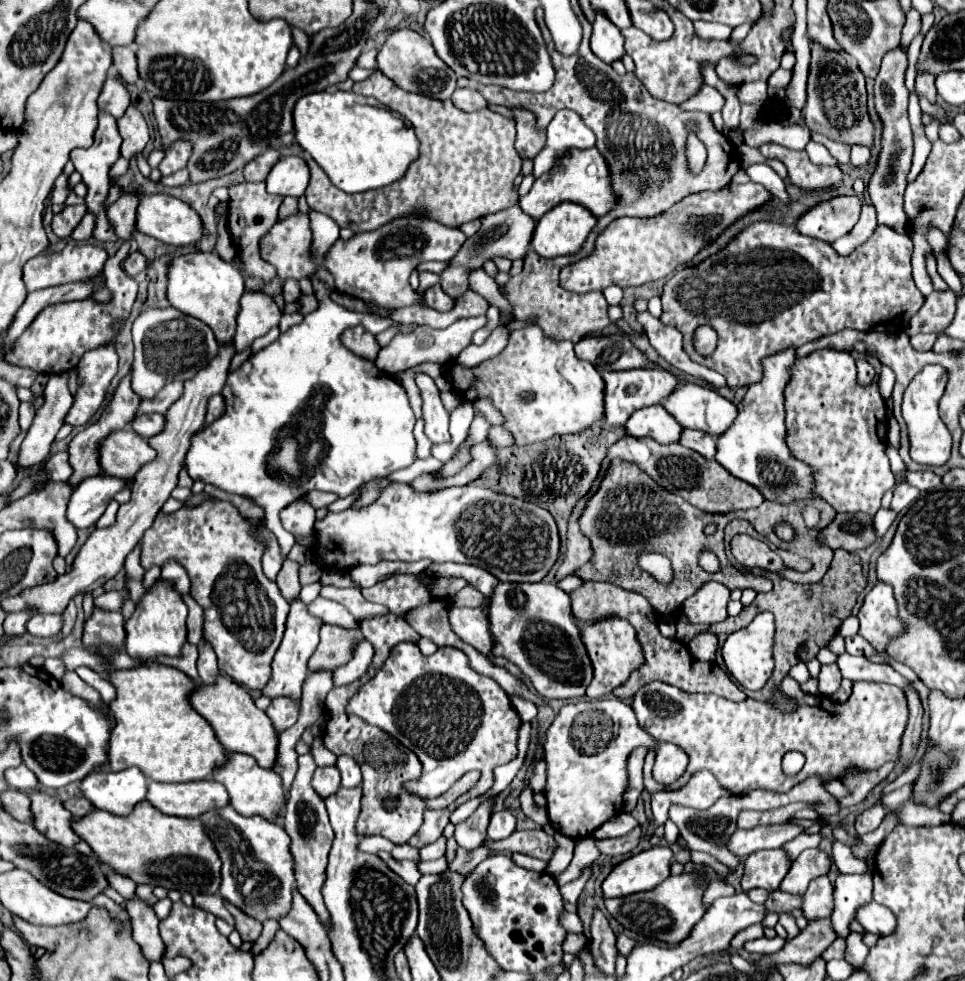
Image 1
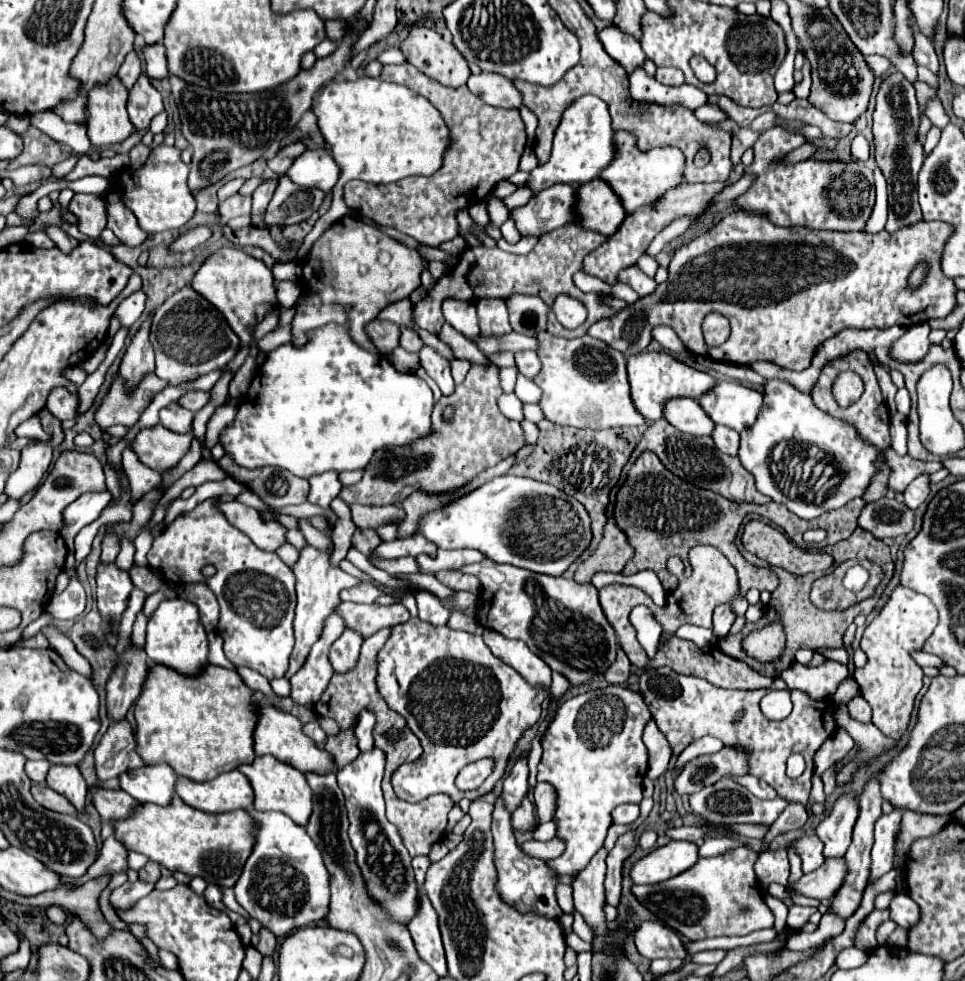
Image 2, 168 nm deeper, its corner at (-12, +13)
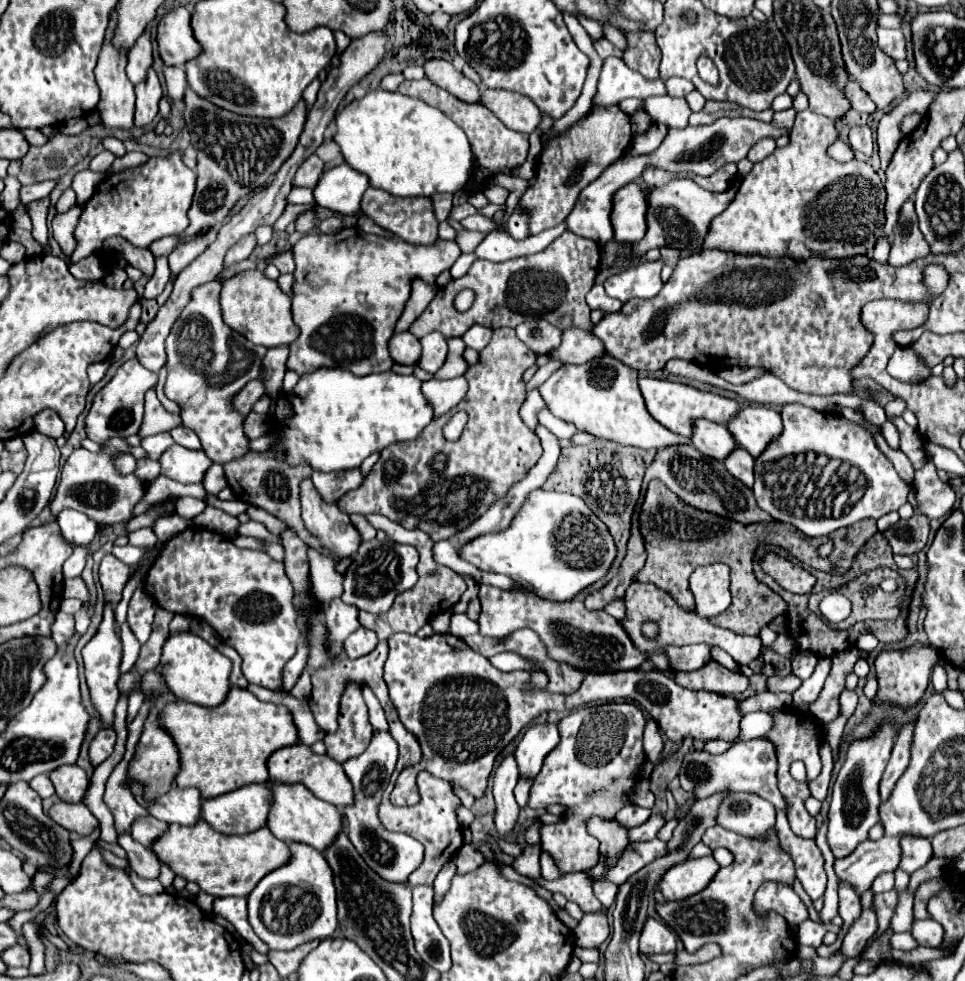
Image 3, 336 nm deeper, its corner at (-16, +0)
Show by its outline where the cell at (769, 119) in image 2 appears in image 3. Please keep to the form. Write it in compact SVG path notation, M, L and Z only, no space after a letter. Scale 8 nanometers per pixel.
M764 138L751 147L747 158L753 162L761 162L769 156L776 148L776 142L773 138Z

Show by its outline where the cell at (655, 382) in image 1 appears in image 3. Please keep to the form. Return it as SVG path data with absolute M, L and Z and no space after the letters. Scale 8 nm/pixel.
M640 378L640 392L644 396L650 416L656 422L660 422L664 428L668 428L680 436L690 436L692 420L696 420L696 418L706 418L706 420L712 420L718 424L726 424L738 412L736 400L718 396L714 392L704 392L704 390L692 388L682 382L670 382L670 380L660 380L660 378Z

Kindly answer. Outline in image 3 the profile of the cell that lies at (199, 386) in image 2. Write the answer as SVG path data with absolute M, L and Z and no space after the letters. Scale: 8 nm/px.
M162 432L142 438L142 448L146 450L148 458L152 458L152 460L156 460L160 456L160 452L164 452L172 444L174 444L174 440L169 432Z

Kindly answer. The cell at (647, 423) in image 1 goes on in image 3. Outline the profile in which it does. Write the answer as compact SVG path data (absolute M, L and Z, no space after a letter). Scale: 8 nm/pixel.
M700 418L692 424L690 444L706 456L724 460L724 456L728 456L728 452L732 452L732 448L736 446L736 440L726 426Z

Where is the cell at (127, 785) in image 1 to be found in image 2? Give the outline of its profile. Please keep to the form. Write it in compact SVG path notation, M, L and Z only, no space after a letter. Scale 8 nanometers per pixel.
M160 763L124 773L120 777L120 787L140 803L168 805L176 793L176 781L176 771L172 771L172 767L168 767L166 763Z

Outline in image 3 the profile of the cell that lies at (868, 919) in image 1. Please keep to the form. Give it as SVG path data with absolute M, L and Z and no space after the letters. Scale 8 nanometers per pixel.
M914 920L910 934L914 936L914 940L920 946L930 946L930 948L938 948L944 930L940 928L940 924L936 924L936 920Z

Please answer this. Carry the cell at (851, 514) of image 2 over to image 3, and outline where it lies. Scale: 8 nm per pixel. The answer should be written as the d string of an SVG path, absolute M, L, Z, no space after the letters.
M652 480L648 484L642 510L640 510L640 532L644 538L646 548L646 564L638 572L638 582L652 582L666 590L680 606L694 608L694 598L688 588L688 578L694 572L696 566L712 564L712 562L726 562L732 570L732 604L730 608L714 616L712 624L720 628L732 630L736 634L758 634L760 626L770 624L770 620L778 614L786 614L786 602L780 594L774 594L766 584L758 582L752 572L752 556L758 542L772 542L776 546L786 548L792 556L796 556L800 562L810 564L816 570L848 570L852 564L852 558L856 556L858 548L868 540L868 536L876 534L876 520L866 518L856 522L854 526L848 526L844 530L836 530L826 540L834 542L832 554L822 560L816 556L816 546L822 542L822 538L808 538L800 530L792 528L792 524L784 524L778 520L772 522L756 522L756 524L740 524L736 520L704 512L698 508L692 508L690 504L682 502L672 490L668 490L660 480Z

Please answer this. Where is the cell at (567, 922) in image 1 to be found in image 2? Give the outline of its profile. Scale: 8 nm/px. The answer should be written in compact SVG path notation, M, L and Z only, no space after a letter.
M558 883L556 886L558 904L560 905L562 911L567 914L572 914L574 912L572 892L573 890L570 885Z

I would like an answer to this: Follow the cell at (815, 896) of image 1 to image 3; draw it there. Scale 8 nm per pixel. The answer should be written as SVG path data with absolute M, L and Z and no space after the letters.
M884 722L874 736L850 744L848 758L832 790L832 802L830 802L830 812L828 812L826 838L828 838L828 846L834 858L848 856L860 842L868 838L868 830L878 822L878 804L880 804L878 782L886 768L890 750L894 746L894 738L896 738L896 730L892 728L890 722Z

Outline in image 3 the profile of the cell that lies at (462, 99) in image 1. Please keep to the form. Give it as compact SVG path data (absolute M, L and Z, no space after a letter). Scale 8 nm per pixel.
M480 90L480 104L492 110L504 126L516 132L534 132L540 122L540 110L532 100L508 90Z

